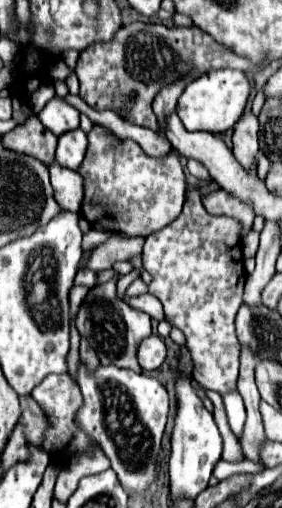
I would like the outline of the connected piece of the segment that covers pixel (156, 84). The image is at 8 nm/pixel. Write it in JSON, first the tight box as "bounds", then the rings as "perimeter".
{"bounds":[76,23,258,129],"perimeter":[[[130,23],[116,31],[108,43],[92,43],[80,53],[76,75],[80,79],[80,97],[96,111],[110,109],[124,121],[158,129],[158,121],[152,113],[152,101],[166,85],[180,81],[182,77],[196,73],[196,77],[210,69],[240,69],[244,73],[256,73],[258,69],[244,57],[234,55],[230,49],[212,41],[210,35],[192,27],[164,27],[150,23]]]}

